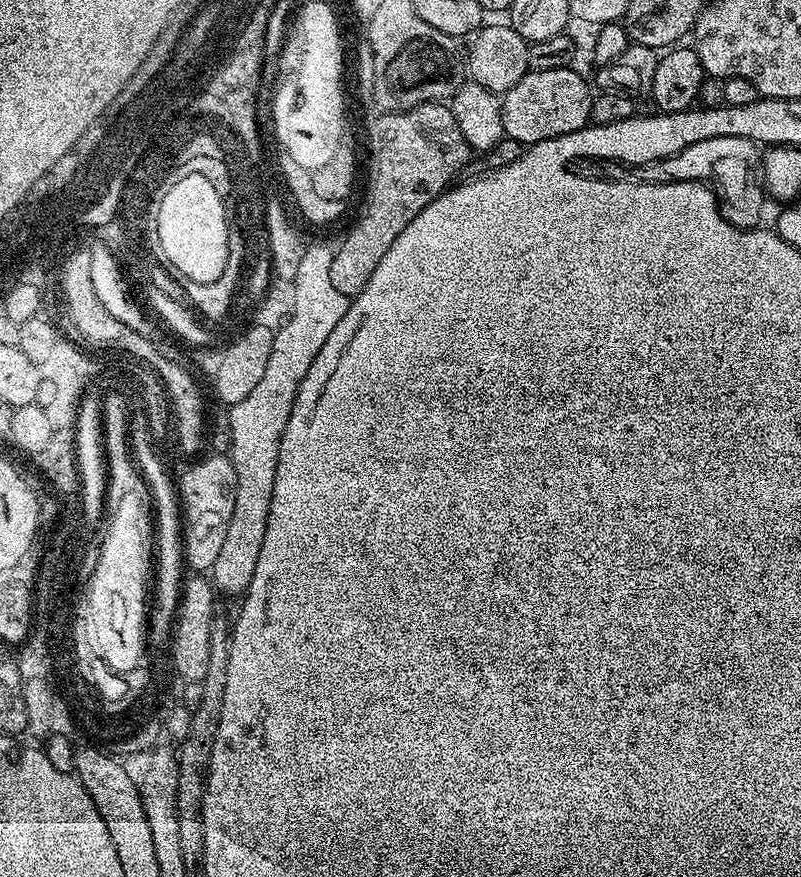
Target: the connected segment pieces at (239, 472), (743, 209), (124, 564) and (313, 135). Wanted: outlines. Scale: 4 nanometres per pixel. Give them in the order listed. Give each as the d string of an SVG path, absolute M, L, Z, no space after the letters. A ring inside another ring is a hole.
M309 243L302 255L298 272L293 282L294 304L293 312L288 319L280 324L274 332L274 346L270 350L270 359L266 361L266 370L254 386L254 391L242 402L231 405L228 412L228 428L232 431L232 452L230 459L234 466L234 474L238 478L236 497L234 498L234 514L230 518L230 530L226 530L226 539L222 541L222 551L214 561L210 578L218 582L226 596L243 595L254 578L254 566L258 566L258 553L262 550L262 538L266 538L266 522L270 518L270 502L274 494L274 474L278 470L278 450L286 430L286 422L290 422L290 410L296 404L296 395L302 386L302 378L314 366L314 358L318 358L318 350L322 350L326 338L338 322L342 322L342 314L346 314L350 297L340 293L330 278L330 262L332 261L333 245Z
M707 136L702 138L702 142L694 142L686 146L686 150L678 150L672 156L665 158L669 162L668 166L662 166L661 175L665 175L668 182L699 182L707 184L716 196L716 203L720 206L720 212L724 215L724 220L736 225L737 228L756 228L759 225L760 215L764 212L764 200L766 201L766 189L764 186L764 157L761 145L754 143L749 136Z
M129 496L121 501L117 501L117 508L113 512L115 519L114 530L112 531L112 540L106 546L106 552L104 554L104 560L101 560L102 569L99 573L96 573L93 588L93 604L92 604L92 624L94 626L94 634L92 635L93 650L96 658L102 659L106 662L108 667L112 668L116 672L130 673L141 667L140 659L144 656L144 646L146 647L146 602L144 606L144 587L149 587L150 573L154 568L154 504L153 501L149 501L144 504L144 500L139 498L133 498Z
M310 6L306 9L299 9L295 13L294 23L291 25L283 45L283 53L280 60L282 71L279 73L278 83L275 85L276 97L273 100L274 126L278 136L284 139L284 144L290 145L293 158L300 160L300 165L302 165L304 170L310 166L324 165L324 160L329 160L332 157L332 148L336 148L336 143L338 143L340 136L340 43L338 42L338 34L341 31L336 28L336 24L333 21L333 13L328 8L323 8L323 6Z

